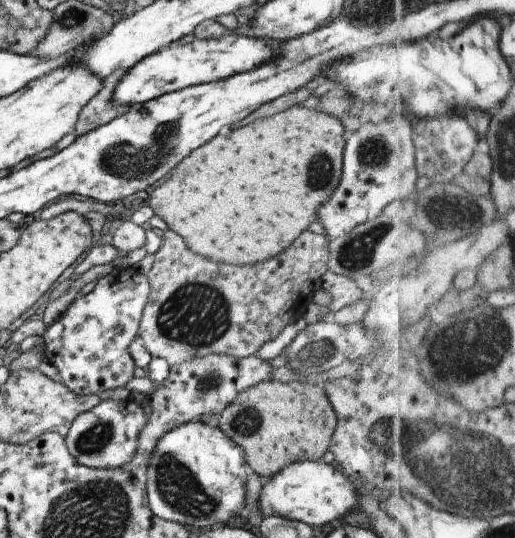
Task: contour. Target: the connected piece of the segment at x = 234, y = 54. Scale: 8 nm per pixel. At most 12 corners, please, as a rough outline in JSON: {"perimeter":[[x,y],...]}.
{"perimeter":[[235,33],[173,43],[125,72],[113,104],[143,104],[250,72],[280,44]]}

